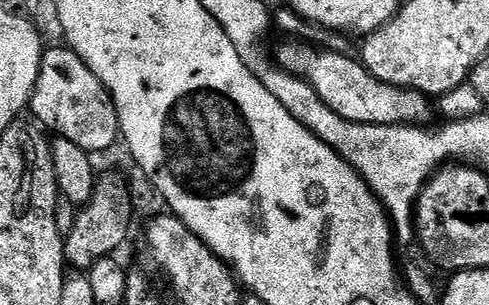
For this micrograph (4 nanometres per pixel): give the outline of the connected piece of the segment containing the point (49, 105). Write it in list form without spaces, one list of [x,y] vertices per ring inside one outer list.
[[[44,48],[37,83],[31,92],[29,113],[36,117],[34,120],[48,134],[69,139],[69,143],[77,143],[77,147],[85,152],[98,155],[113,148],[115,140],[120,140],[119,112],[115,109],[113,99],[103,88],[101,79],[97,79],[97,75],[89,71],[86,63],[72,49],[62,48]]]

